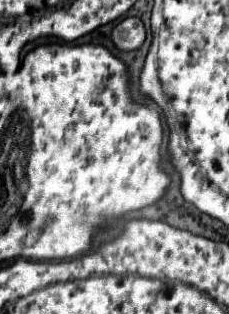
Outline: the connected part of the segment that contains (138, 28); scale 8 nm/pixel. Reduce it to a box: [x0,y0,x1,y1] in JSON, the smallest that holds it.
[112,17,146,51]

